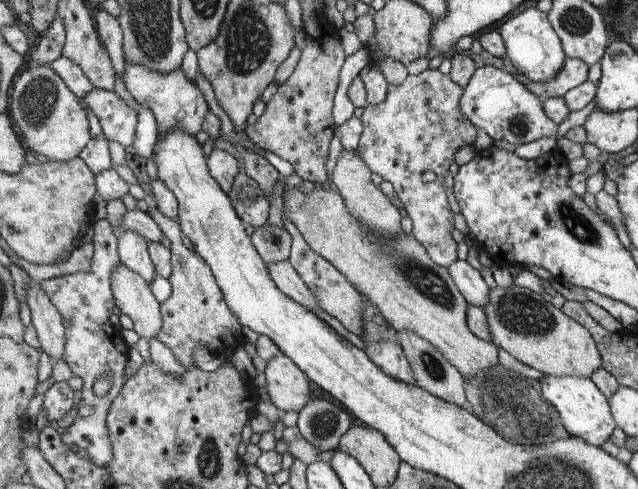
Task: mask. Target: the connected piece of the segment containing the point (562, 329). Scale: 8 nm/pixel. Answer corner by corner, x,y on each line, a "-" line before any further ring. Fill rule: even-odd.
514,284
506,288
494,287
494,289
490,289
488,305
483,311
488,319
493,345
498,350
508,351
512,357
516,357
521,363
540,371
544,376
590,378
594,371
602,368
602,355
588,329
565,315
562,309
556,309
552,303
545,301
542,295
534,293
530,289
517,287

